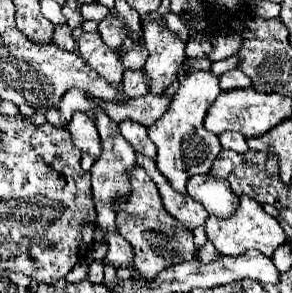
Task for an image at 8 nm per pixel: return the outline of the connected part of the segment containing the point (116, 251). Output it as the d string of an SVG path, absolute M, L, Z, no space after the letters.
M105 234L105 242L107 242L107 262L117 266L129 266L133 264L133 248L131 244L119 234Z

